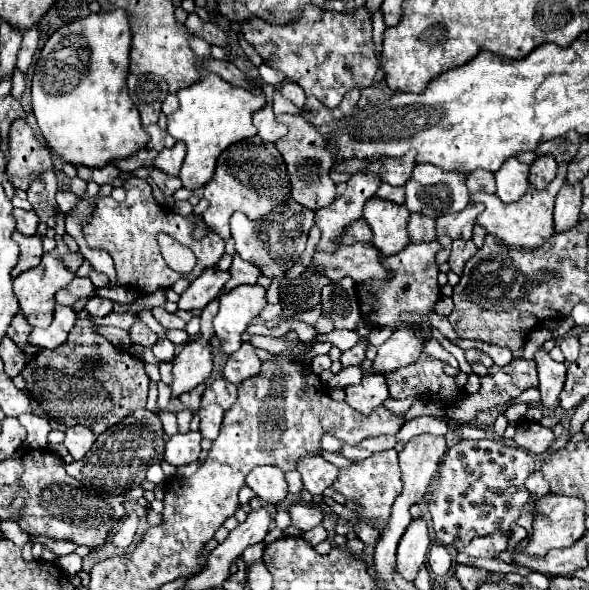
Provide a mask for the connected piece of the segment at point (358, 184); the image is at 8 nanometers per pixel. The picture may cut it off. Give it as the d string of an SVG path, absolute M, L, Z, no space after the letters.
M356 172L354 176L350 176L348 188L342 196L338 196L332 204L316 210L316 226L322 232L316 250L336 250L336 238L340 236L340 230L362 216L362 206L366 198L374 196L378 186L380 178L376 178L376 174Z

